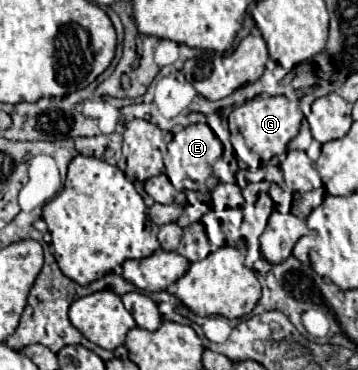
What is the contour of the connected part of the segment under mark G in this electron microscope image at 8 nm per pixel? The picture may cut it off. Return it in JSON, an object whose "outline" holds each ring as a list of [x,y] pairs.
{"outline":[[[256,96],[232,110],[232,114],[228,116],[230,142],[234,146],[238,167],[246,170],[249,182],[264,180],[266,172],[258,172],[258,169],[266,167],[272,156],[286,152],[288,142],[300,130],[302,118],[302,110],[290,106],[286,96]]]}

